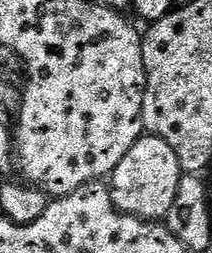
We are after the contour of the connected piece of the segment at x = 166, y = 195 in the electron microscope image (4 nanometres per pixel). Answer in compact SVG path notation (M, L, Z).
M144 134L135 142L132 150L128 150L128 154L124 154L120 166L116 166L114 173L109 176L108 191L112 202L118 207L118 211L123 212L126 216L139 216L142 220L162 222L172 210L172 202L176 202L176 190L180 190L183 175L180 162L176 158L176 150L172 150L172 146L168 146L168 142Z

